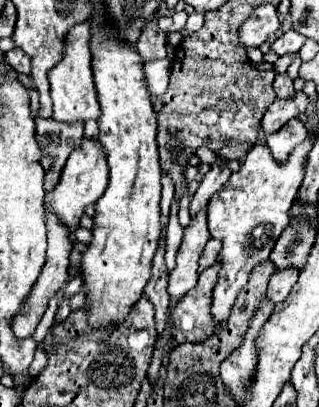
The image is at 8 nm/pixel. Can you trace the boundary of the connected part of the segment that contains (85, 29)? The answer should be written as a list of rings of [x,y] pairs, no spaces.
[[[83,22],[69,30],[67,34],[67,48],[63,60],[49,72],[51,82],[51,98],[53,98],[53,118],[57,122],[87,122],[87,120],[99,120],[99,102],[95,94],[93,84],[93,72],[91,72],[91,50],[89,50],[89,38],[91,28],[89,22]]]

